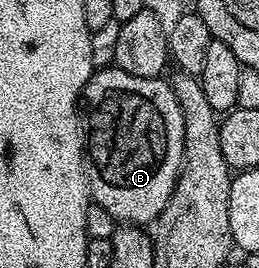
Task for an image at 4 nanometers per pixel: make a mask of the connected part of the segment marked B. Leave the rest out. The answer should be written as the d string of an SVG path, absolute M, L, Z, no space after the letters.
M108 66L98 67L85 83L83 93L83 139L87 157L87 179L89 181L89 195L92 203L103 206L111 218L125 226L149 226L163 214L167 202L177 185L177 176L181 172L183 160L183 110L179 110L179 102L173 93L172 83L165 78L139 78L135 74L127 74L122 68Z

